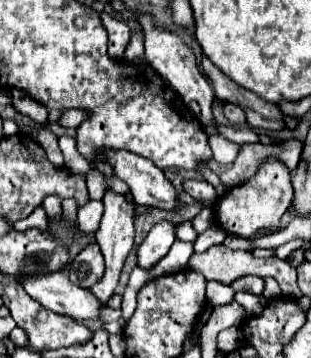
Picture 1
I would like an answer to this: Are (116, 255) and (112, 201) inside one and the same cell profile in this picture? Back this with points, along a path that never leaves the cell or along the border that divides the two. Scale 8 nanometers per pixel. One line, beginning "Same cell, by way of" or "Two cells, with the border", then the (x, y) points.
Same cell, by way of (118, 246)

